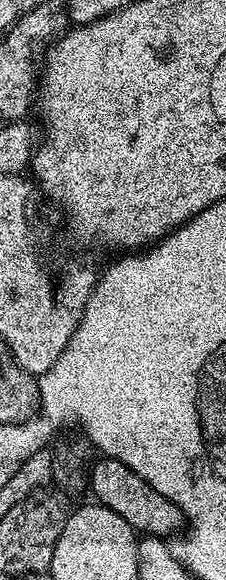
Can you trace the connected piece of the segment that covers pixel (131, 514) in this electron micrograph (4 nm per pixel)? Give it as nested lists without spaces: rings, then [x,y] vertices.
[[[100,456],[95,466],[89,469],[89,492],[95,497],[94,500],[104,505],[117,515],[121,515],[125,522],[129,523],[136,534],[149,537],[170,538],[170,533],[179,525],[181,515],[171,501],[167,501],[163,495],[153,491],[141,475],[137,475],[125,463],[121,463],[112,457]]]

